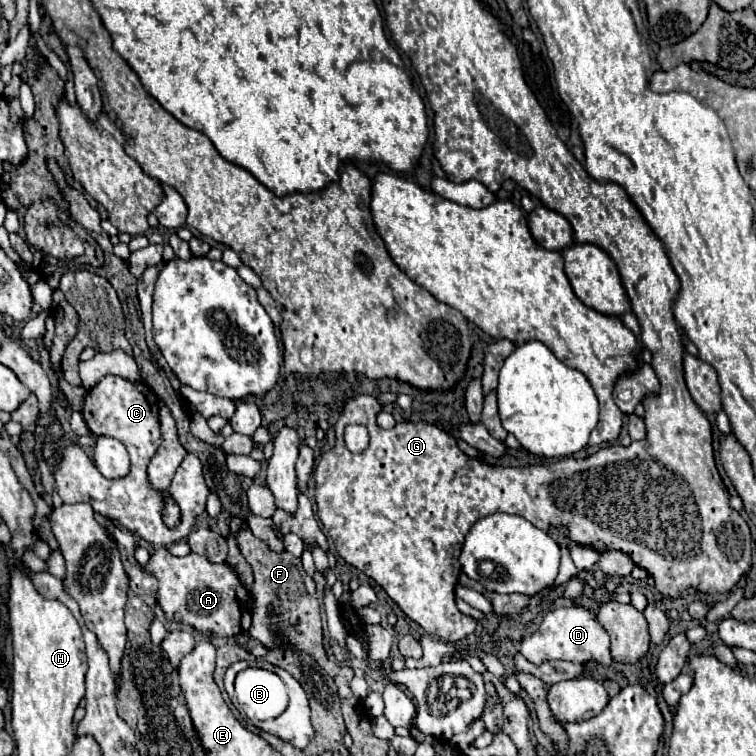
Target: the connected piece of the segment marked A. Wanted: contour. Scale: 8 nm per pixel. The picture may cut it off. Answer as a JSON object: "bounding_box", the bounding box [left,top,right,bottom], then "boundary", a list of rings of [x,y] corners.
{"bounding_box":[148,547,252,637],"boundary":[[[158,547],[150,557],[148,569],[158,579],[158,603],[170,621],[182,621],[218,637],[232,637],[250,629],[252,613],[248,603],[252,597],[230,563],[210,563],[196,553],[174,557],[166,547]]]}

